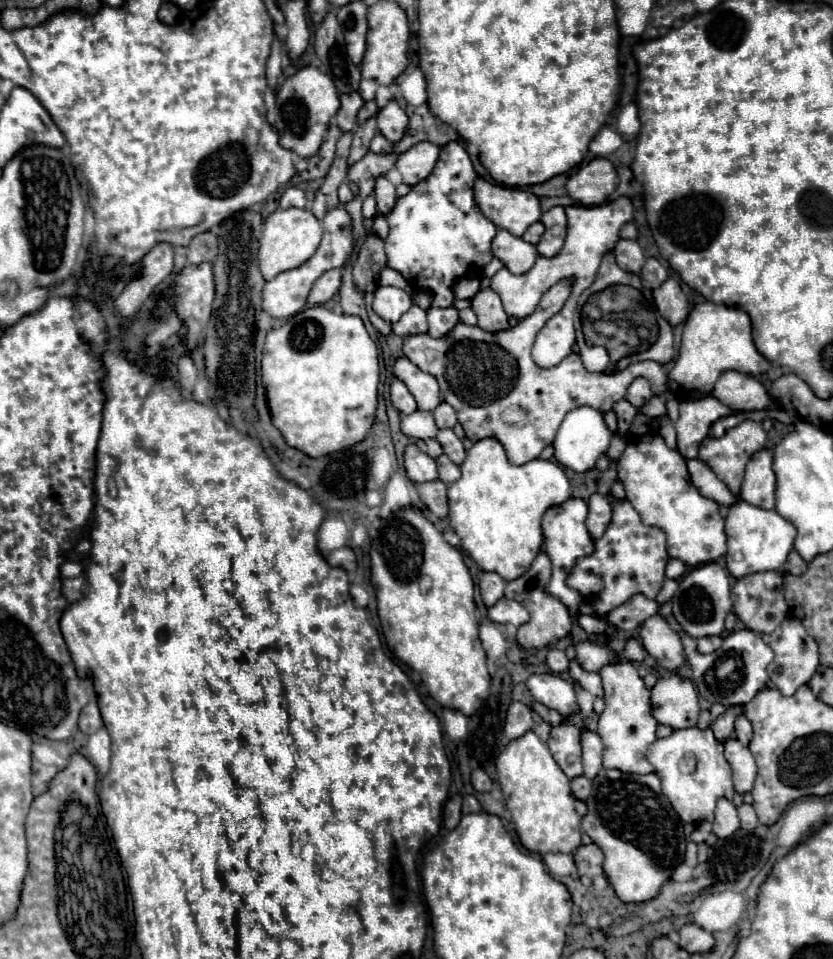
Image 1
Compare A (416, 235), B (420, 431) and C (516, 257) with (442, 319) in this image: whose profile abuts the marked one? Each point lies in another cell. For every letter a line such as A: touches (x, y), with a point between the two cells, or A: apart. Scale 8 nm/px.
A: touches (441, 307)
B: apart
C: apart

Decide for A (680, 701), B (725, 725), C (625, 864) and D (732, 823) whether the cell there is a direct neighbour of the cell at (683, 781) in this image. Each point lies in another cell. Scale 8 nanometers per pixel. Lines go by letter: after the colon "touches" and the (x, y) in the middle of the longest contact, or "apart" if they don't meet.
A: touches (684, 727)
B: touches (714, 735)
C: touches (668, 798)
D: touches (716, 804)

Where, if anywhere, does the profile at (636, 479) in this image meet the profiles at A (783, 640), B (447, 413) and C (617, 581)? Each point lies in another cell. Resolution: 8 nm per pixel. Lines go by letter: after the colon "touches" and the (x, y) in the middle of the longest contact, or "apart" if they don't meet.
A: apart
B: apart
C: touches (650, 525)

